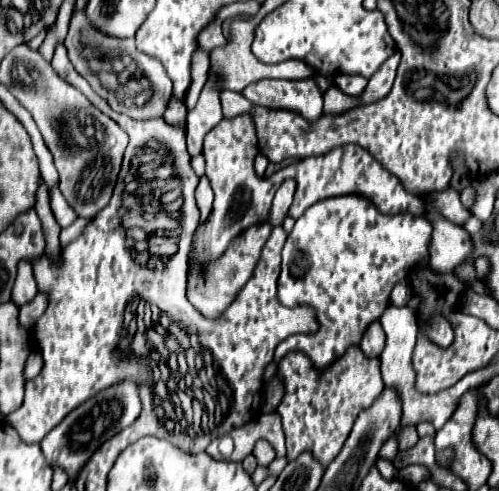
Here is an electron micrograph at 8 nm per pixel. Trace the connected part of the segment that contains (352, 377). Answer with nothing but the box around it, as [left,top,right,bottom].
[276,345,385,467]

